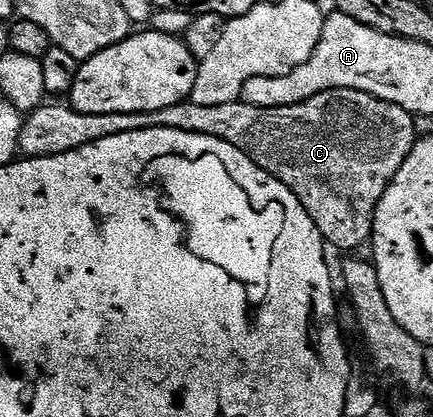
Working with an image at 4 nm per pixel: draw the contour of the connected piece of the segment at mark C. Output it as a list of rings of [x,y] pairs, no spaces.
[[[325,90],[300,104],[280,108],[256,108],[241,100],[228,104],[196,104],[187,100],[172,108],[147,114],[125,114],[124,112],[89,114],[75,110],[69,104],[63,104],[63,106],[43,104],[37,110],[31,110],[25,115],[18,149],[27,158],[60,156],[64,152],[84,148],[96,140],[104,140],[108,136],[147,130],[157,126],[212,136],[216,140],[224,140],[240,148],[240,152],[244,152],[256,165],[264,168],[264,172],[268,172],[276,180],[285,184],[300,200],[308,216],[312,216],[316,228],[333,249],[335,246],[338,250],[348,250],[344,252],[354,252],[357,251],[354,250],[357,246],[362,246],[365,242],[367,245],[371,241],[376,208],[388,184],[396,176],[396,172],[402,167],[404,160],[414,147],[416,141],[414,122],[416,123],[415,115],[408,113],[404,107],[392,104],[388,100],[380,100],[368,92],[359,90]]]

